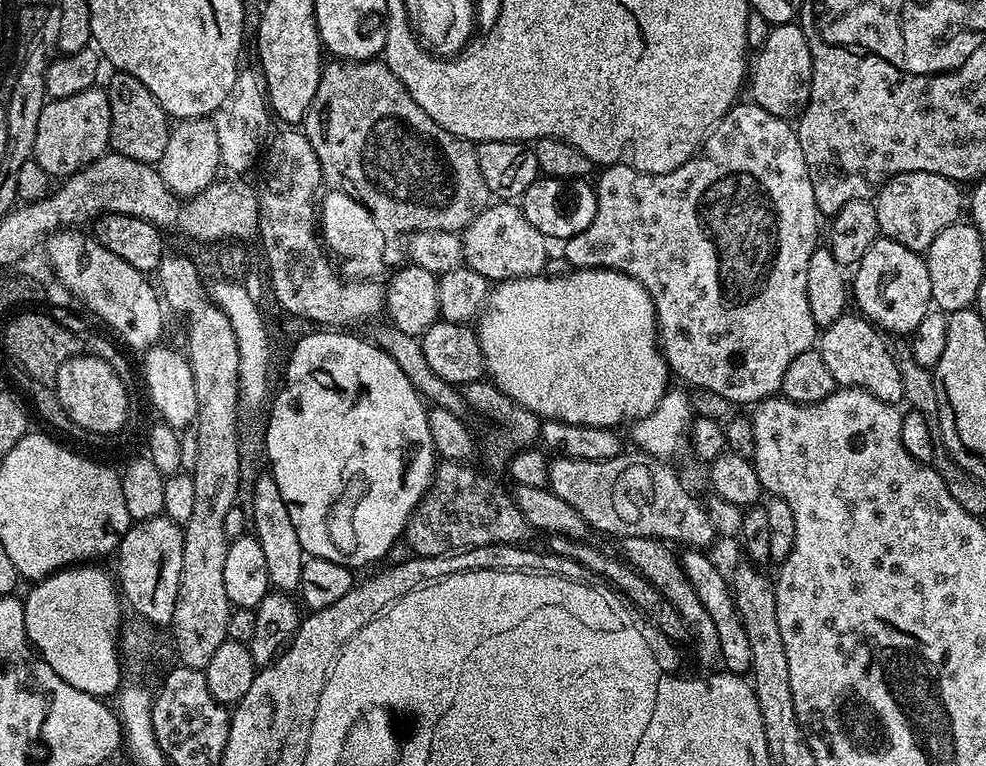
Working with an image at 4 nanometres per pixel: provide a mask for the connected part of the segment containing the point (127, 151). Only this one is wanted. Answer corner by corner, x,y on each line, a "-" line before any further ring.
119,70
106,83
108,101
110,102
109,140
111,151
126,158
134,158
143,164
159,165
170,131
170,117
162,110
158,98
130,74

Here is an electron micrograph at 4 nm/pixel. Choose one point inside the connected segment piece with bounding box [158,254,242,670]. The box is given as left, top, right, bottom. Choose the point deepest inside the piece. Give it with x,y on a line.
201,616

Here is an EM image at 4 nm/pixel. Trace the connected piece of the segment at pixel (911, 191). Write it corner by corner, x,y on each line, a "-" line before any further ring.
903,172
892,176
874,197
876,213
878,214
878,226
881,237
898,242
910,250
921,254
927,253
930,242
946,230
946,226
957,223
961,219
960,207
965,207
966,196
960,193
961,185
957,181
946,178
942,174
930,174
929,172

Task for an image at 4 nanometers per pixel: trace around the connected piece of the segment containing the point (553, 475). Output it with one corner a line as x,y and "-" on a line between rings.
630,450
612,459
603,459
602,462
555,457
549,463
548,485
558,498
562,498
582,514
593,531
598,530
622,540
626,537
646,537
665,542
674,540
684,543
687,547
708,548
718,534
712,519
709,518
703,503
700,504
684,486
672,466
657,456
639,450

